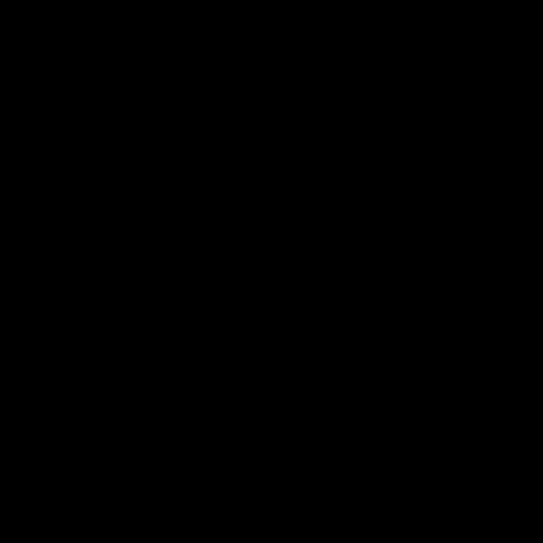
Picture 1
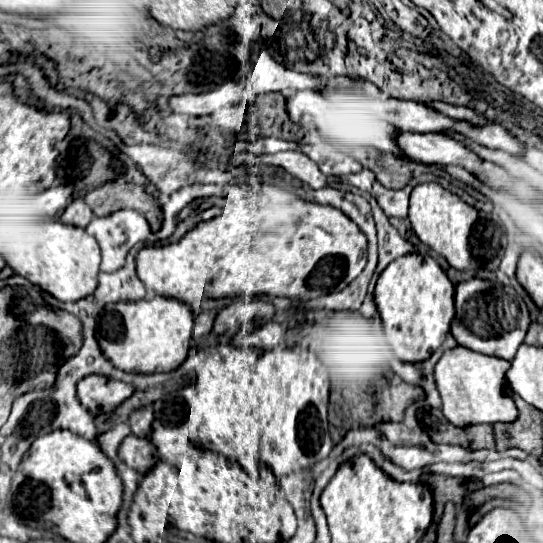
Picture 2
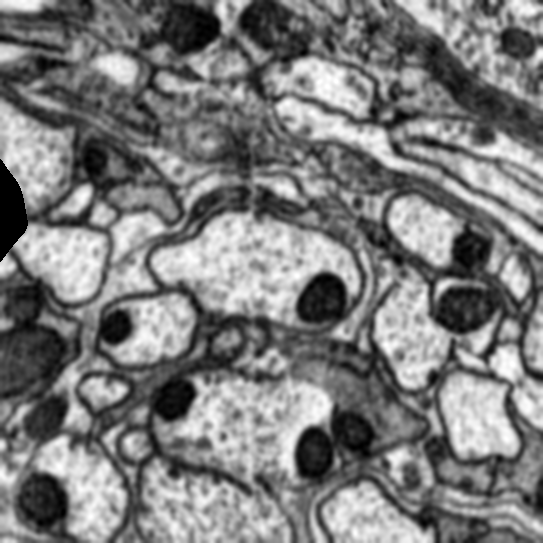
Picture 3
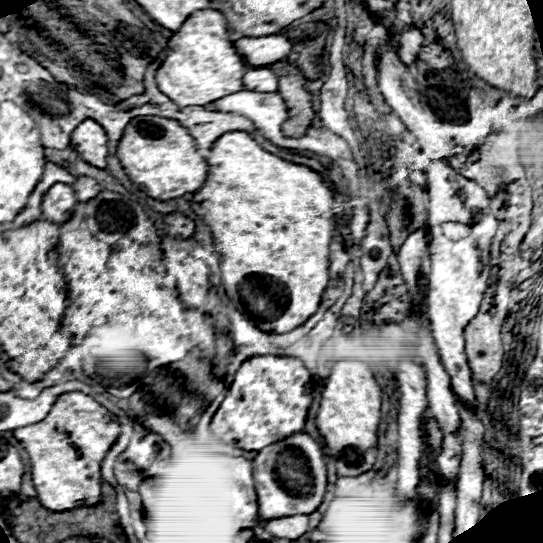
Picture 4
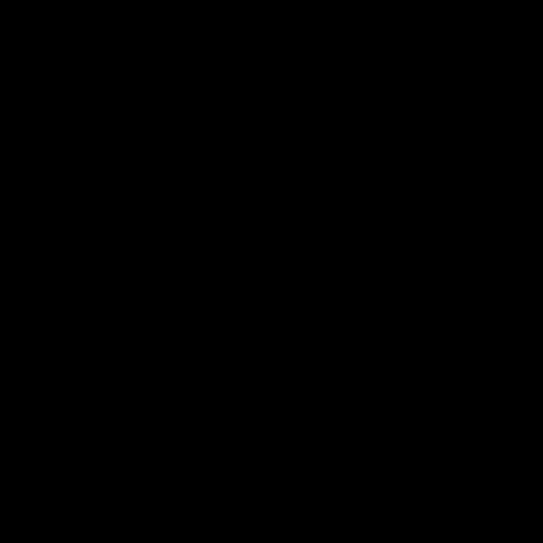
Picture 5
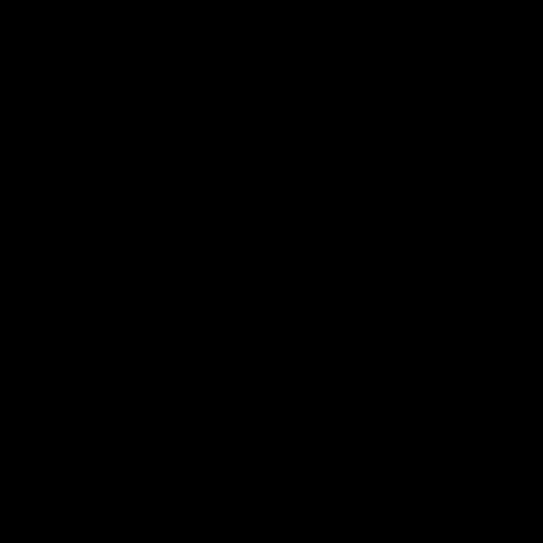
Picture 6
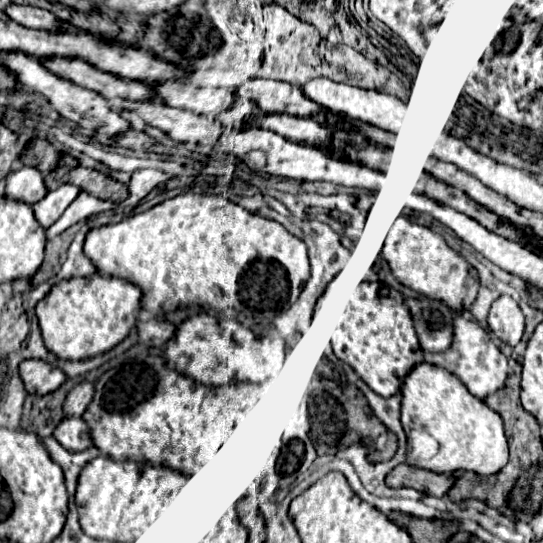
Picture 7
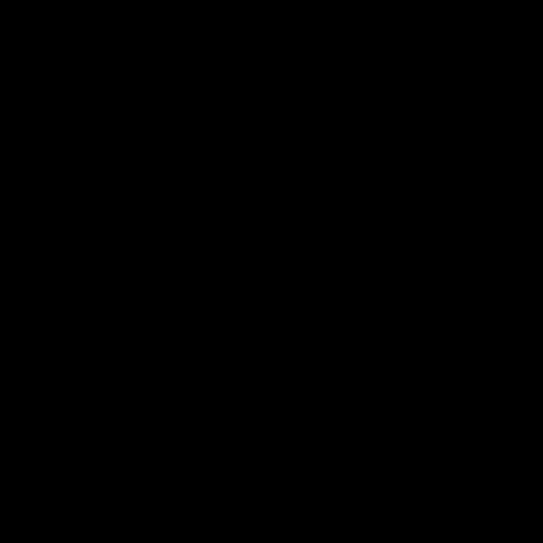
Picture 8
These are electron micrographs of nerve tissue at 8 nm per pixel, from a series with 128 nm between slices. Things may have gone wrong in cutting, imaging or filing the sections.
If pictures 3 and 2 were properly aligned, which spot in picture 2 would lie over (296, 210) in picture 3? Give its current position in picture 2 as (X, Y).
(302, 191)

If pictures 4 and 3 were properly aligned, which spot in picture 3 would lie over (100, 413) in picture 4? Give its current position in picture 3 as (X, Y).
(346, 496)

